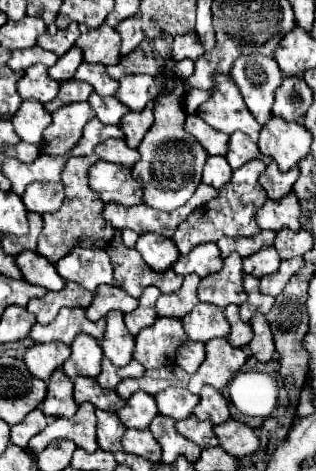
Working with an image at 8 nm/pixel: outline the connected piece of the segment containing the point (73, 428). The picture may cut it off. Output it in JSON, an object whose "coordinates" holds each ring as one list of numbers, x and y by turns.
{"coordinates":[[82,403,76,411,74,417,70,419,52,419,48,423,48,427,34,435,28,443,28,449,38,455,42,453,42,449,56,439,70,439,74,441,78,447,82,447,88,453,94,453,98,449,96,443,96,415,94,415,96,407,90,403]]}

